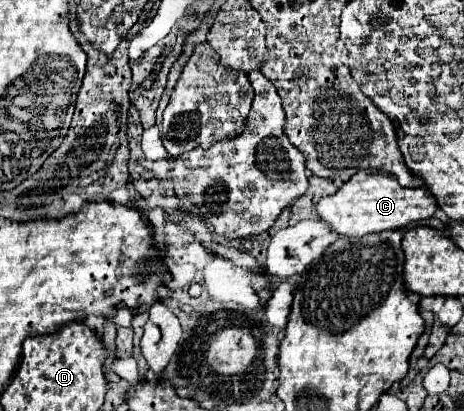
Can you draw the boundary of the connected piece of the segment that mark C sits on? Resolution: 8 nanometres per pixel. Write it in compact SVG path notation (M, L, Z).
M358 172L336 194L326 196L316 206L320 218L340 236L362 238L366 234L398 230L410 222L432 218L438 210L436 198L426 188L404 188L396 176L382 172Z

